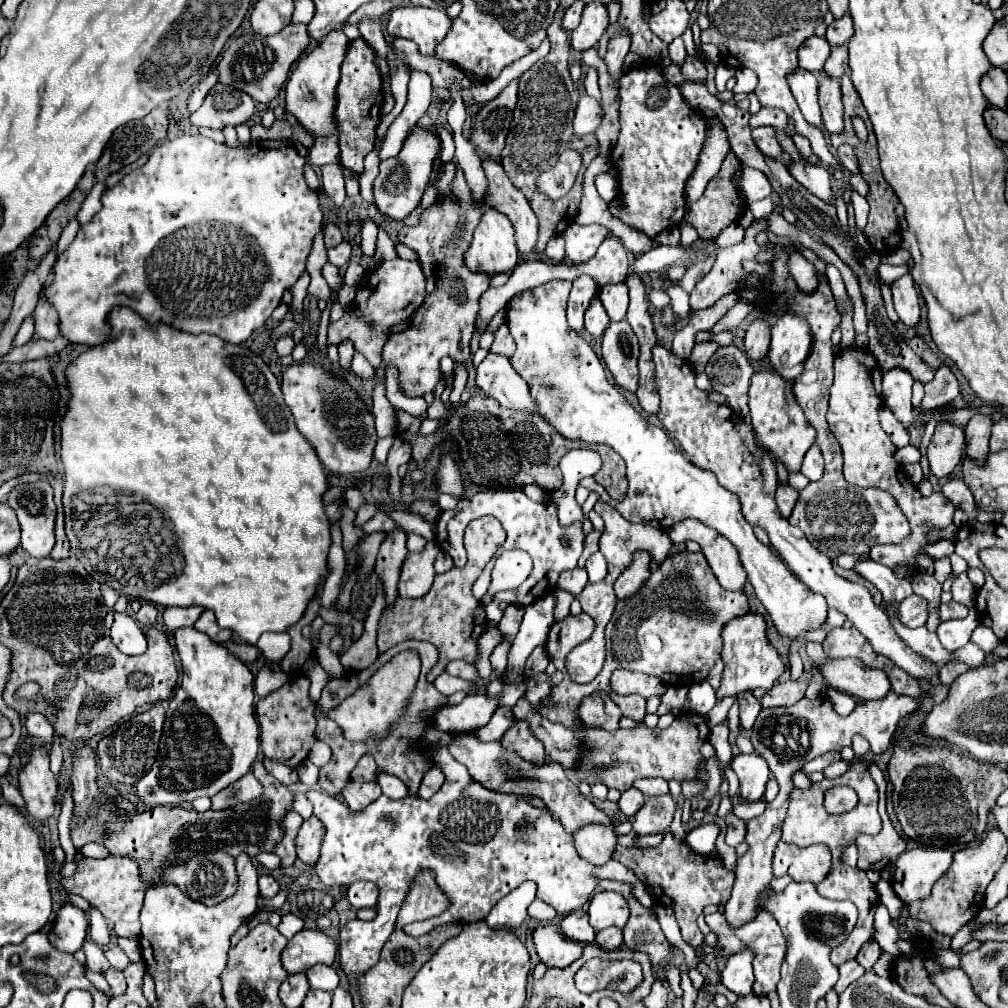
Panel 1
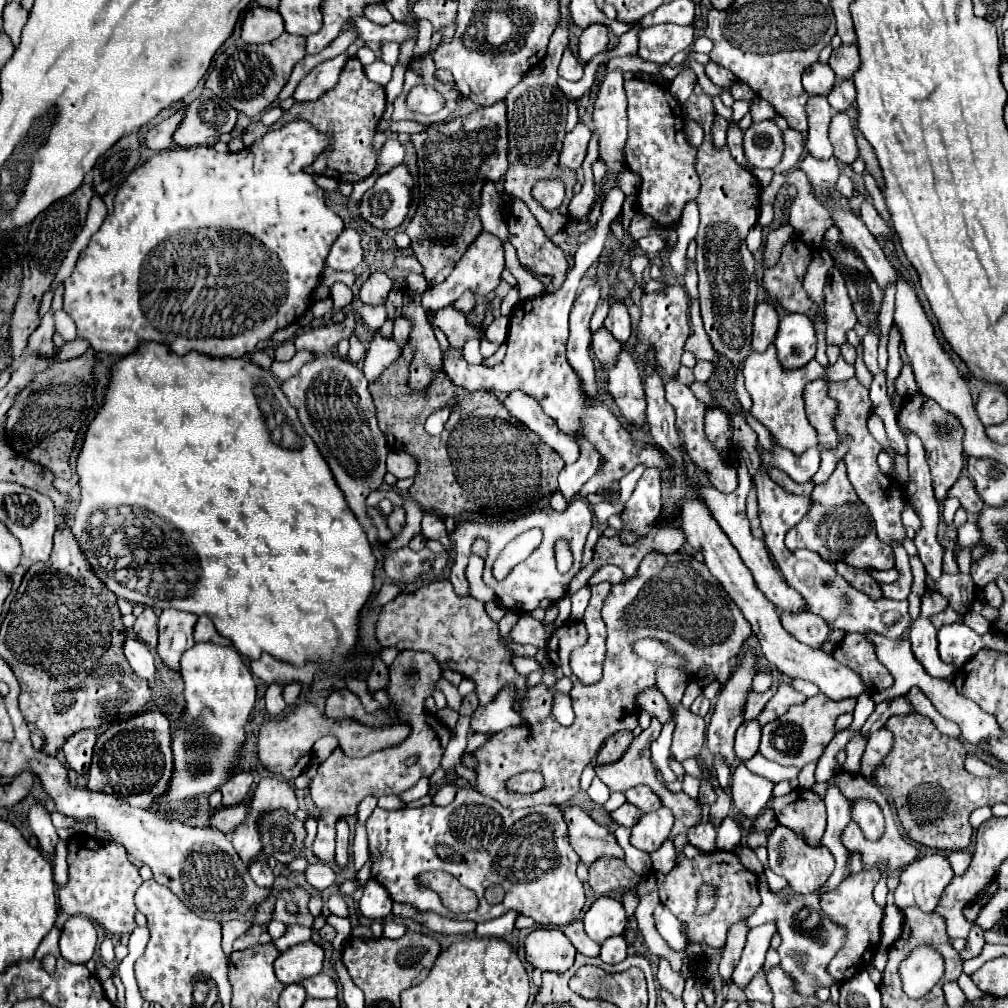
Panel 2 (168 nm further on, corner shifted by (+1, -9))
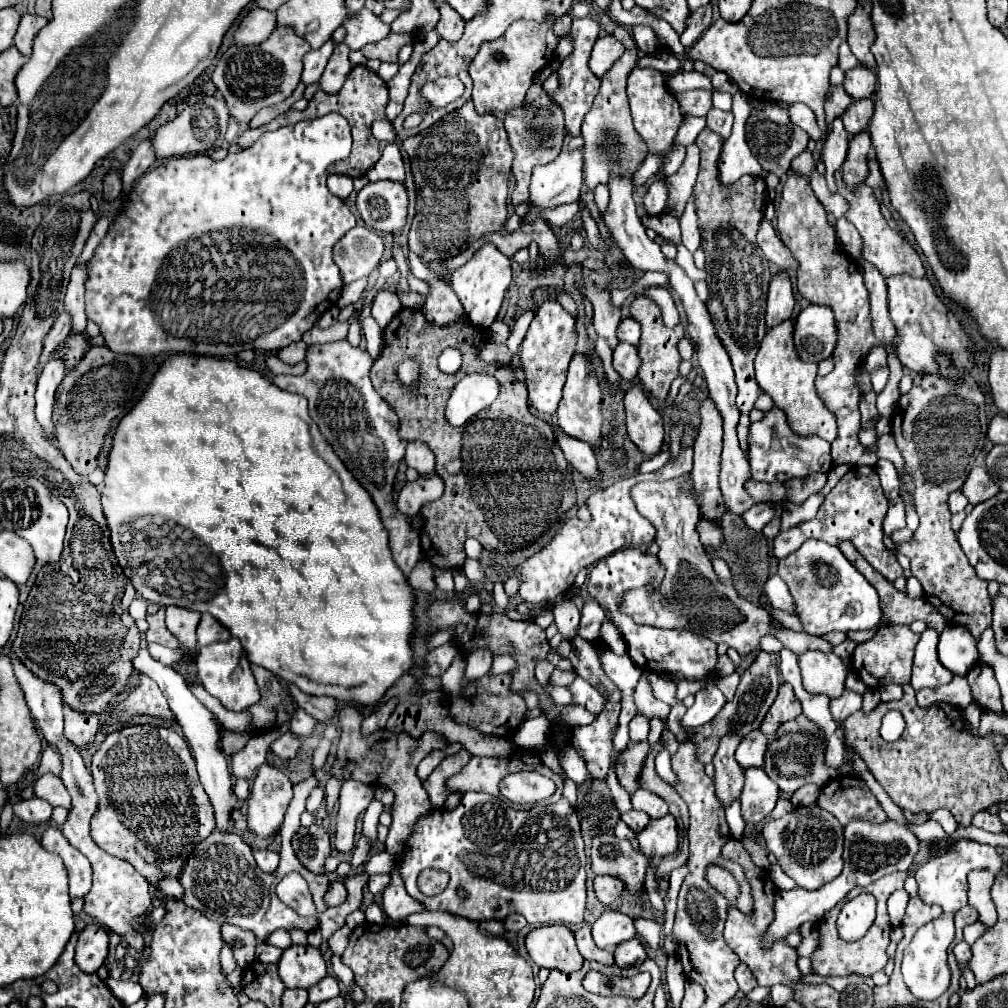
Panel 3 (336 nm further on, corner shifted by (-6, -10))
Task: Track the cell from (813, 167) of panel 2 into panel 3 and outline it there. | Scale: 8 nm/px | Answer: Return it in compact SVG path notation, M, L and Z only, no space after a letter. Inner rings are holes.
M835 172L835 180L837 180L837 192L847 200L849 204L849 210L845 212L845 218L857 228L857 232L861 234L861 240L863 240L863 248L861 248L861 254L867 262L871 262L883 276L893 276L893 274L909 274L909 276L925 276L925 268L921 264L921 258L919 254L913 250L913 246L901 238L895 230L889 228L887 220L883 218L881 210L879 210L879 202L873 194L873 190L865 184L859 184L857 188L849 190L843 186L843 176L841 172Z

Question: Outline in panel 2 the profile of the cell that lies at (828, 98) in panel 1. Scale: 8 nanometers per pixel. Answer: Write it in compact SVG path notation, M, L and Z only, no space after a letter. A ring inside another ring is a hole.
M836 113L830 123L830 141L834 147L834 157L842 165L852 165L858 157L858 145L854 139L854 129L848 113Z

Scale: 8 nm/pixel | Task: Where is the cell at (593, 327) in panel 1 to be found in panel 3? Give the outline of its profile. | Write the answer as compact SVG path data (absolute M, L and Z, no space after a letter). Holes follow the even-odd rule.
M619 342L613 350L613 368L619 372L619 376L627 382L633 382L637 378L639 370L639 356L637 348L625 342Z

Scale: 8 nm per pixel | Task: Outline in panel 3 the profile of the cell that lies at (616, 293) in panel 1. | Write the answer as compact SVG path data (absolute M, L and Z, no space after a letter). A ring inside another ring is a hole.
M633 318L621 320L621 324L619 324L619 328L617 328L617 338L619 338L621 342L637 344L637 342L639 342L639 336L641 336L639 324L637 324Z

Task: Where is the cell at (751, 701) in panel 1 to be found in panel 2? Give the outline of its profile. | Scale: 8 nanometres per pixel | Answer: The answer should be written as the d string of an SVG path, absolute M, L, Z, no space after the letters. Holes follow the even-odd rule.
M748 721L742 723L742 727L736 731L736 757L740 761L748 761L758 753L758 745L760 745L760 725L758 721Z

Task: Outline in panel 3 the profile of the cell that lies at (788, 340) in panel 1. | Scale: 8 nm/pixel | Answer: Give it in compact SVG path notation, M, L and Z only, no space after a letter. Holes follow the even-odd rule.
M809 304L793 322L793 342L801 360L821 362L833 354L837 336L833 312L827 306Z

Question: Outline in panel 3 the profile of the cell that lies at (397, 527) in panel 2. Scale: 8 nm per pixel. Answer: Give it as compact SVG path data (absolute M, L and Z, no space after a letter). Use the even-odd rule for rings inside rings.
M433 474L433 476L419 476L415 482L407 482L397 496L397 508L405 516L415 516L419 508L427 500L435 500L443 494L443 480Z

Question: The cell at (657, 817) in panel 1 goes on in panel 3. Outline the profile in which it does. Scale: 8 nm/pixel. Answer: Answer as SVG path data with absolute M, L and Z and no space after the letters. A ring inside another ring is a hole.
M671 814L651 820L637 836L641 852L651 858L663 858L677 850L677 822Z

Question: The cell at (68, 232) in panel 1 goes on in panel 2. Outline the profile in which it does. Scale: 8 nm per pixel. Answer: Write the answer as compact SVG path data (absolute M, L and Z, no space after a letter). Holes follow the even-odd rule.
M58 311L54 319L56 319L56 331L58 331L66 341L74 341L74 339L76 339L76 323L74 323L64 311Z

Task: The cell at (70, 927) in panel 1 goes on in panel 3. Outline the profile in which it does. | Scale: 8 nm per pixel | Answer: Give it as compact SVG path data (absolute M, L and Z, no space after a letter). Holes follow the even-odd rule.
M87 924L79 932L79 942L75 948L75 962L83 972L97 972L109 950L109 938L107 930L101 924Z

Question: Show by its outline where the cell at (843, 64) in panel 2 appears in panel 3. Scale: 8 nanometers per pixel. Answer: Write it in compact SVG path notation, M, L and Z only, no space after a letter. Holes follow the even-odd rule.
M857 64L853 70L845 72L845 80L843 80L843 88L847 90L847 94L855 100L861 98L871 98L873 90L875 90L875 72L863 64Z

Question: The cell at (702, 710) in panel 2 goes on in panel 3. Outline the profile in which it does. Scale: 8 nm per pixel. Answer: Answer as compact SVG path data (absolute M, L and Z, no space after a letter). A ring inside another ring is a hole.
M709 686L709 688L699 690L695 694L695 704L681 718L681 728L687 730L687 728L707 724L713 716L719 714L723 704L725 704L725 696L721 694L721 690L717 686Z

